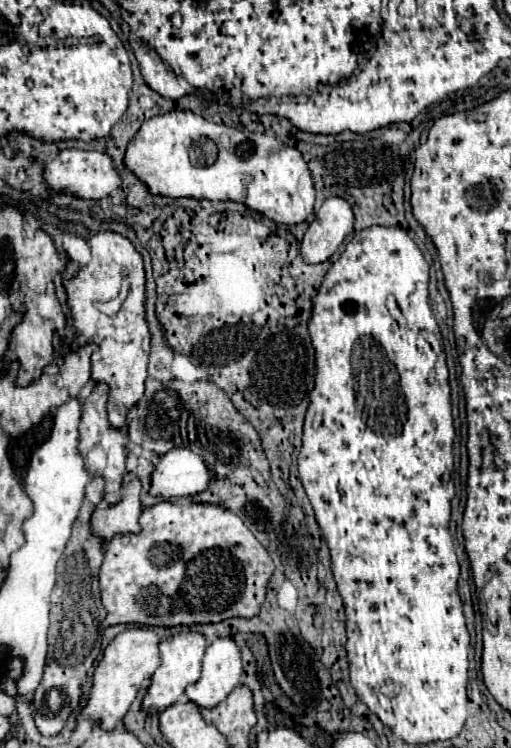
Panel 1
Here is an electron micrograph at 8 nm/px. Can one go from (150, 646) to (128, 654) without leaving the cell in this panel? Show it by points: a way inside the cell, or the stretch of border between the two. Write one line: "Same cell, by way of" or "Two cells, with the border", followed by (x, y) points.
Same cell, by way of (139, 652)

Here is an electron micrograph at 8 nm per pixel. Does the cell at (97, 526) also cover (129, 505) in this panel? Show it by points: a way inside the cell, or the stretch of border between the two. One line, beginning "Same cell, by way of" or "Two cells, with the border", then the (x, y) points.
Same cell, by way of (118, 521)

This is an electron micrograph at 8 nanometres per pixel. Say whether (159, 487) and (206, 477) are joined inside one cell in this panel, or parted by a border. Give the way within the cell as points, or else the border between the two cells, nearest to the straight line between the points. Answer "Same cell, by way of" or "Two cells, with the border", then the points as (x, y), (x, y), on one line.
Same cell, by way of (182, 481)

